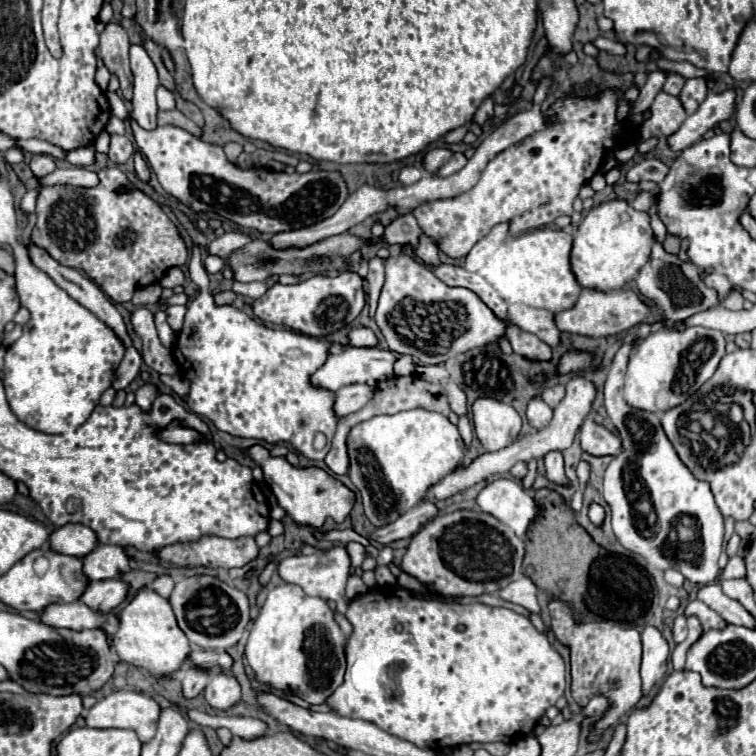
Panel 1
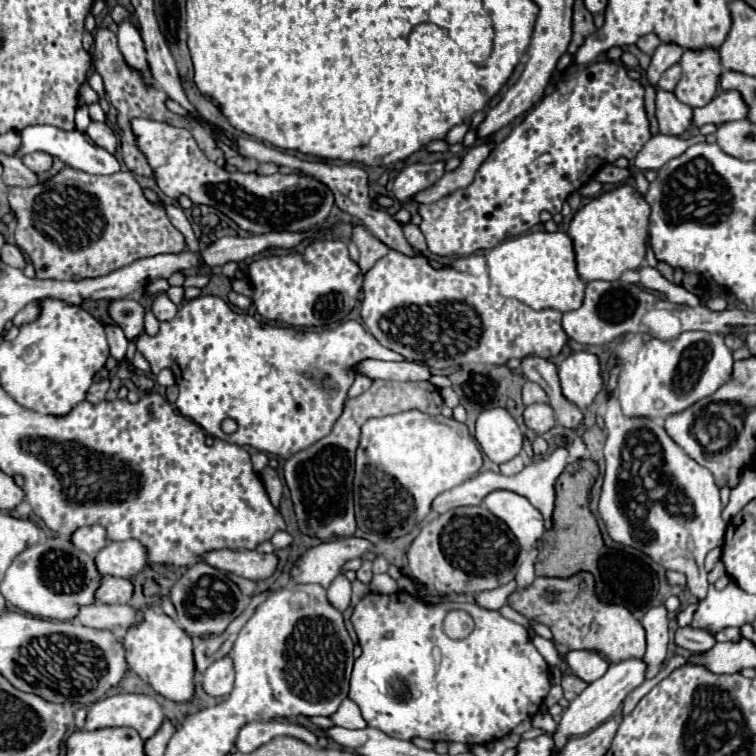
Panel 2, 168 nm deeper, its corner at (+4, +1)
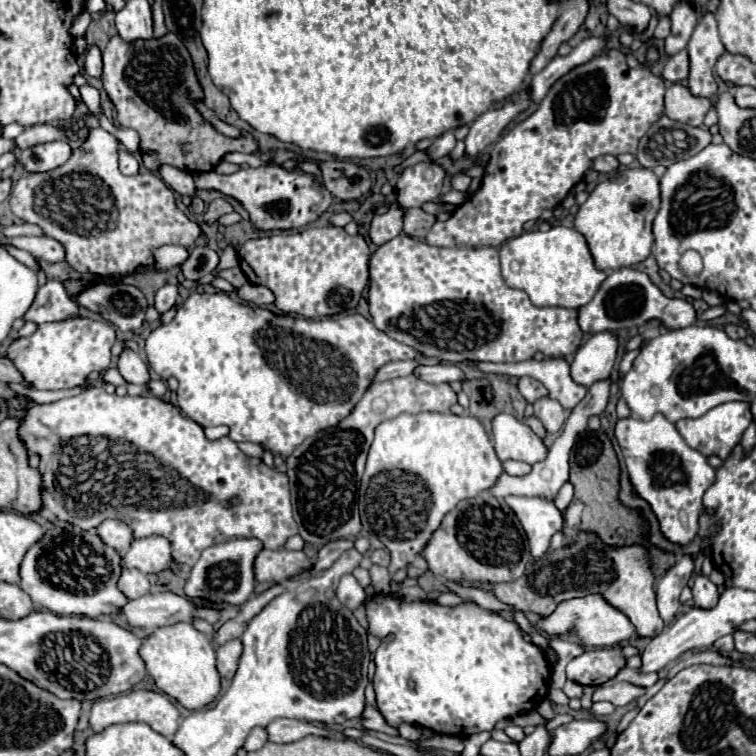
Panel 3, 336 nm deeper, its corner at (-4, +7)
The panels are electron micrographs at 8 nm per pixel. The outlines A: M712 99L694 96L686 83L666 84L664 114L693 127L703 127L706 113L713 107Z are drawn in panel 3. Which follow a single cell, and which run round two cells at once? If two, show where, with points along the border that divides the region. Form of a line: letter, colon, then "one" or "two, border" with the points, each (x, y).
A: one

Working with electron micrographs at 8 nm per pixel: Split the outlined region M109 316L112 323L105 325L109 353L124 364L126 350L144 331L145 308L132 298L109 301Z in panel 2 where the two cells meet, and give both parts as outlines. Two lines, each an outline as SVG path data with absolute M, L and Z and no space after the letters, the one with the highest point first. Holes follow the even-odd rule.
M132 298L109 301L109 316L114 325L122 328L123 334L134 342L144 331L145 308Z
M114 323L105 325L105 333L109 344L110 356L119 361L121 365L124 364L123 361L126 357L126 350L130 343L129 339L126 339L122 328L118 325L114 325Z

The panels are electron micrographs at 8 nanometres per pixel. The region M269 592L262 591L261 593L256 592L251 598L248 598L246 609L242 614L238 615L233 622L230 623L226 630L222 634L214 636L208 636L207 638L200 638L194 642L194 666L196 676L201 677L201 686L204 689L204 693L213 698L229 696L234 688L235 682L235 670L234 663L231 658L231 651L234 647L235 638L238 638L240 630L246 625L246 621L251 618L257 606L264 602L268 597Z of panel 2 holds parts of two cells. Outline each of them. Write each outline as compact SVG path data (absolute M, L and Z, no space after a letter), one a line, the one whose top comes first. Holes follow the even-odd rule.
M256 592L251 598L248 598L246 609L230 623L222 634L200 638L194 642L194 666L196 676L203 675L204 671L224 656L231 655L234 647L235 638L238 638L240 630L246 625L246 621L251 618L257 606L264 602L269 592Z
M231 655L213 662L201 677L204 693L213 698L229 696L234 688L235 670Z

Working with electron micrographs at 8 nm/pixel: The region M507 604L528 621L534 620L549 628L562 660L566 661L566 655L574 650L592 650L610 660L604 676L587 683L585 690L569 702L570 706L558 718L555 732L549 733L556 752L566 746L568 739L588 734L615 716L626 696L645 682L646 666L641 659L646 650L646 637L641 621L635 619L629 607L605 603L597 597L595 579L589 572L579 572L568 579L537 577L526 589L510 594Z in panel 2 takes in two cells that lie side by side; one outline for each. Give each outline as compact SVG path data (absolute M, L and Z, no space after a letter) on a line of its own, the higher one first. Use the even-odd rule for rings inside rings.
M579 572L568 579L537 577L526 589L513 592L507 604L528 621L546 625L552 632L553 644L562 660L574 650L594 651L606 656L611 664L630 658L642 659L646 650L645 631L629 607L605 603L595 592L595 579L589 572Z
M630 658L618 662L618 664L611 664L604 676L592 681L592 683L587 683L585 690L576 699L569 702L570 706L558 718L555 732L549 733L554 741L555 751L561 751L566 746L568 739L588 734L600 726L602 722L606 722L610 717L620 712L626 696L642 685L642 682L645 682L645 670L646 666L643 660Z

